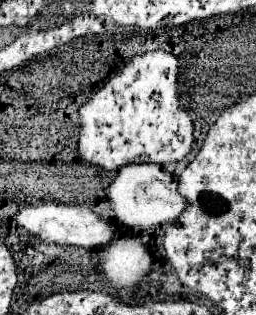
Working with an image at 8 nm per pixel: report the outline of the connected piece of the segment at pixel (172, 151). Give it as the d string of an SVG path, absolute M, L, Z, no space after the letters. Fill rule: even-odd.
M159 49L133 57L79 109L79 155L109 171L129 163L181 161L193 145L193 123L179 103L177 73L179 61L173 53Z

